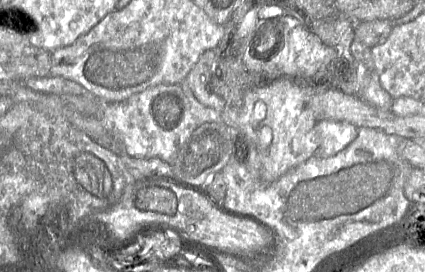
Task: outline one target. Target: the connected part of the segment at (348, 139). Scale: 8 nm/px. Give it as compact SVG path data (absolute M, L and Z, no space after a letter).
M323 120L316 124L318 149L316 156L331 157L347 147L357 136L358 128L353 124Z

